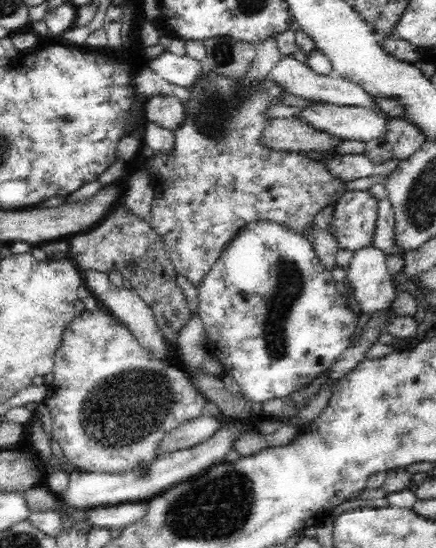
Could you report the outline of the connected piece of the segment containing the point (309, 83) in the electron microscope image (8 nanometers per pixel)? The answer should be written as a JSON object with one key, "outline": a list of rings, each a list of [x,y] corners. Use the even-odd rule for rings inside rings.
{"outline":[[[292,54],[283,55],[281,57],[278,65],[271,70],[269,79],[273,79],[285,93],[293,94],[293,96],[322,100],[322,102],[329,104],[360,106],[384,114],[384,112],[382,112],[382,110],[374,103],[374,97],[368,92],[365,92],[358,84],[345,78],[335,76],[333,73],[325,76],[315,74],[306,63],[295,59]]]}

